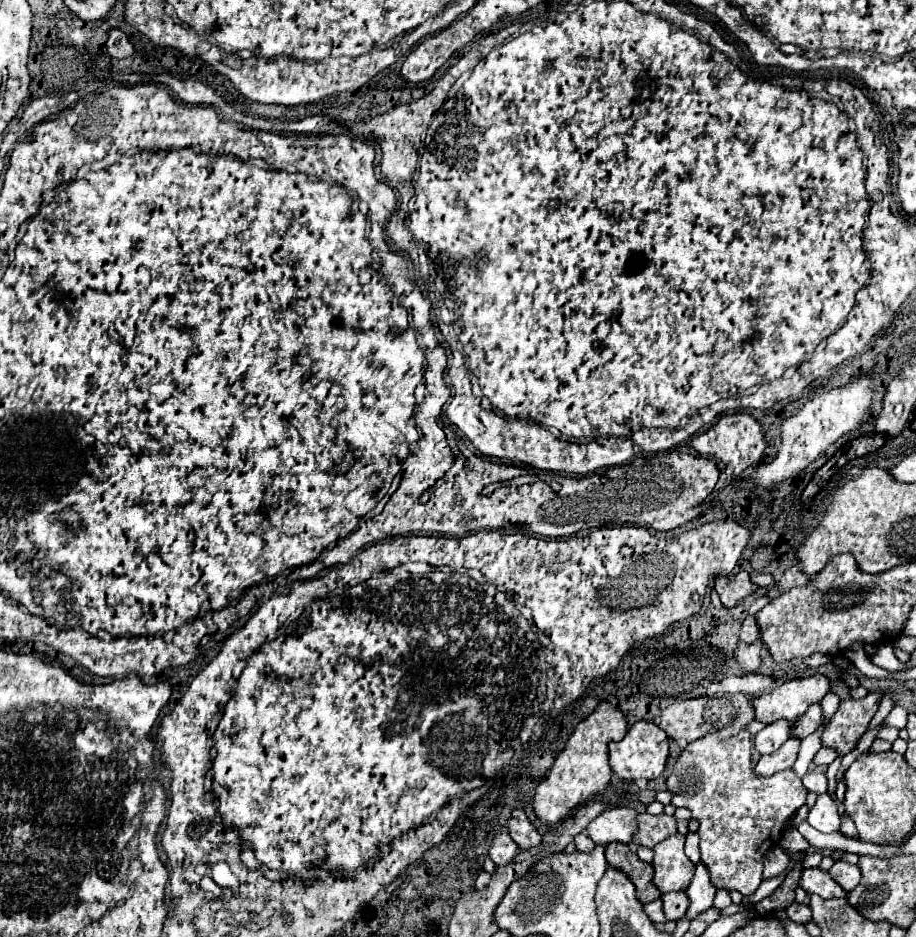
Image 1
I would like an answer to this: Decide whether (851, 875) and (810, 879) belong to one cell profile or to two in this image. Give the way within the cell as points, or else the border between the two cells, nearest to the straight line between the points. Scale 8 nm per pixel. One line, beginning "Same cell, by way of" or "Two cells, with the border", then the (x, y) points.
Two cells, with the border (828, 871), (831, 878), (847, 893)

